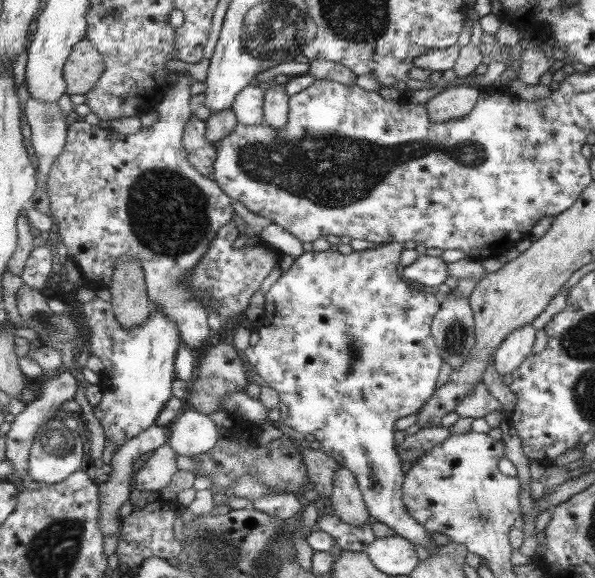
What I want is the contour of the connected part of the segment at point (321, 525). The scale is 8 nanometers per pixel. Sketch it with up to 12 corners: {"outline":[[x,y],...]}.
{"outline":[[332,514],[315,528],[342,551],[364,553],[376,540],[370,522],[352,527]]}

